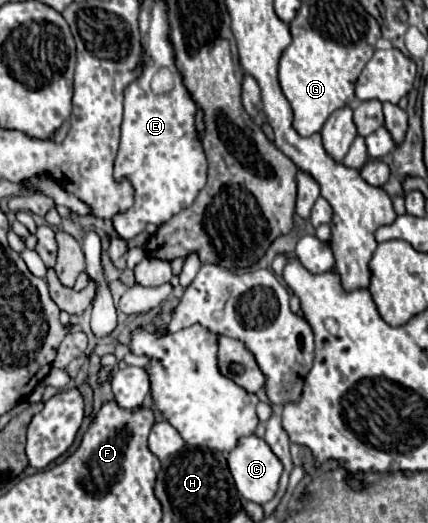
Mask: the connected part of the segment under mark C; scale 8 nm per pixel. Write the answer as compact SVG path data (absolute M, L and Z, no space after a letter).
M249 435L249 437L241 437L239 439L239 445L229 453L227 457L227 463L229 463L229 471L233 475L233 481L235 481L235 487L237 491L247 499L247 501L253 501L253 503L267 503L271 501L271 497L275 497L275 489L277 489L277 483L279 483L279 475L283 471L283 465L281 461L271 453L269 445L259 439L257 435Z

